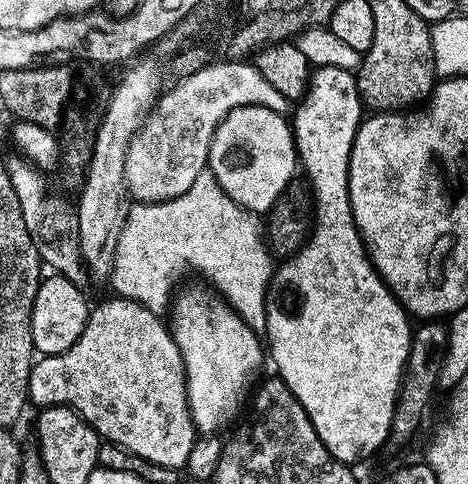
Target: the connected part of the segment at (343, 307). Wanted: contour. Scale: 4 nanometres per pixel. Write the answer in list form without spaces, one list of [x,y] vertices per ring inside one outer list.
[[[316,67],[306,96],[296,108],[299,109],[295,112],[295,120],[293,112],[295,150],[302,171],[303,168],[307,171],[305,180],[315,201],[315,222],[311,239],[302,250],[276,267],[267,292],[265,340],[267,337],[270,359],[275,359],[275,368],[279,371],[276,372],[278,379],[283,380],[289,390],[293,390],[297,402],[305,406],[329,454],[342,464],[355,466],[358,460],[381,451],[383,444],[385,448],[391,439],[403,374],[407,371],[407,359],[411,357],[413,320],[371,265],[371,257],[353,218],[349,190],[351,155],[359,127],[365,119],[365,105],[356,73],[349,69]]]

